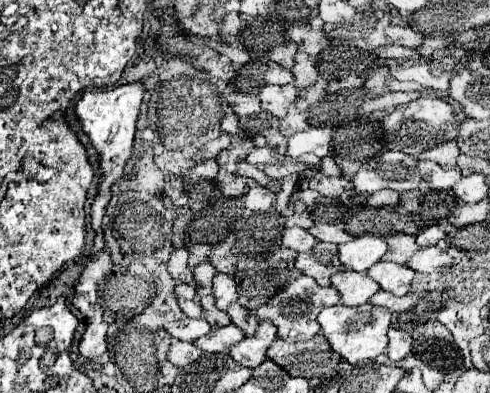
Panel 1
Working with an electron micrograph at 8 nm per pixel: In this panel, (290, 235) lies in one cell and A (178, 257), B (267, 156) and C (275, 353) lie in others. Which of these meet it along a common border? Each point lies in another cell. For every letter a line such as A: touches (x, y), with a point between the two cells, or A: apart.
A: apart
B: apart
C: apart

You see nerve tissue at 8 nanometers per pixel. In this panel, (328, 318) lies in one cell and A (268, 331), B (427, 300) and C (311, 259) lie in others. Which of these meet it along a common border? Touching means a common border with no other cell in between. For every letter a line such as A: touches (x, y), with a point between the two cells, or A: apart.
A: apart
B: touches (387, 308)
C: apart

